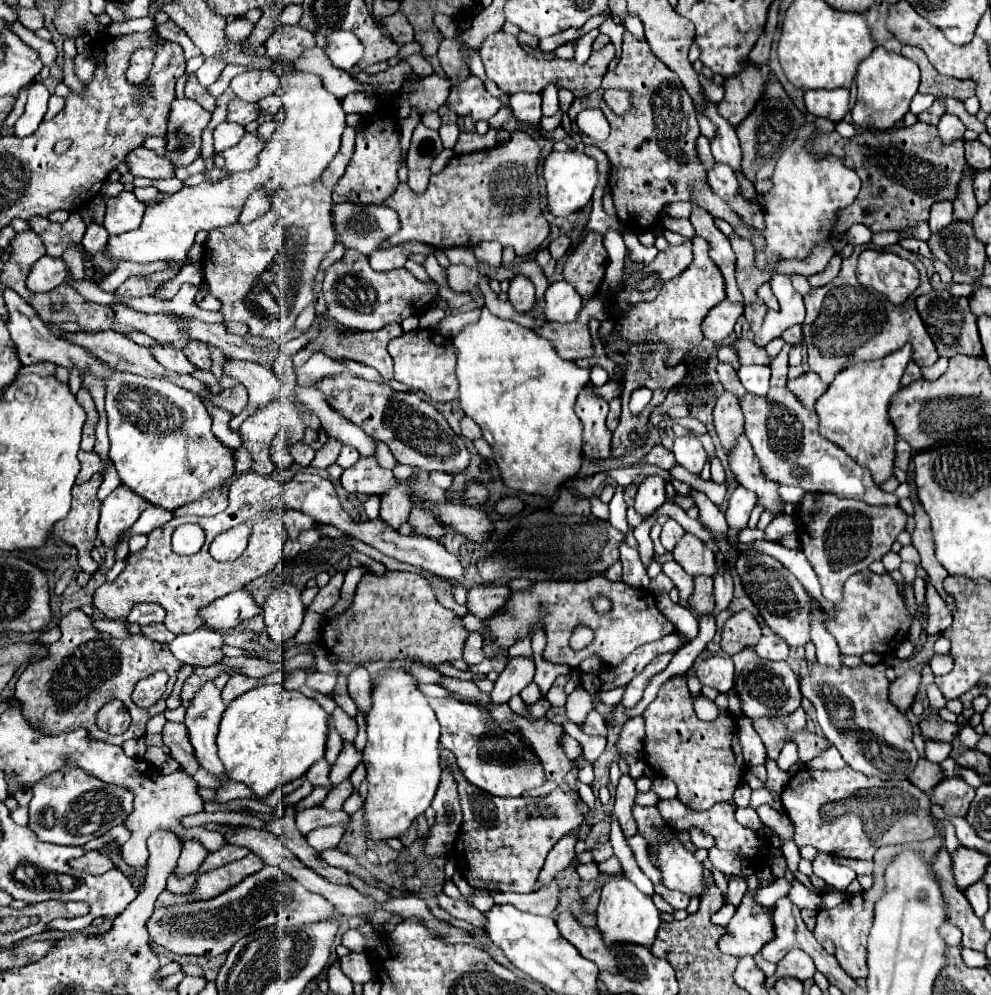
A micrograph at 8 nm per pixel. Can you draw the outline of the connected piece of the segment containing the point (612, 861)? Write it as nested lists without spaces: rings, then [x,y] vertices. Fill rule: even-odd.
[[[615,856],[599,863],[599,869],[601,869],[601,873],[605,873],[605,875],[609,875],[609,877],[617,876],[622,872],[622,866]]]

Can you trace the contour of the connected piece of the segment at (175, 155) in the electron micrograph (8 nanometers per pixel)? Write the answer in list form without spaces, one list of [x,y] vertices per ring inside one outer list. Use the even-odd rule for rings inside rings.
[[[175,99],[171,105],[169,127],[167,127],[167,159],[175,165],[189,165],[201,157],[201,133],[211,121],[197,101]]]

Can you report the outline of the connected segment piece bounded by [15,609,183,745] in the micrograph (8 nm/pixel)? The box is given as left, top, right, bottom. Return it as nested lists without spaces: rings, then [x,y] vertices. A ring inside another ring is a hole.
[[[81,609],[67,613],[61,619],[59,629],[63,635],[57,643],[49,645],[49,657],[29,663],[17,681],[15,697],[23,703],[27,721],[33,727],[39,727],[43,735],[61,735],[83,727],[87,729],[91,739],[111,745],[123,745],[127,739],[145,735],[147,721],[153,715],[165,711],[165,697],[171,693],[175,675],[183,663],[173,657],[165,643],[151,641],[145,635],[127,635],[123,639],[113,639],[107,635],[99,635],[95,629],[87,629],[87,615]],[[155,671],[165,671],[169,675],[167,691],[155,705],[151,705],[149,709],[141,709],[131,701],[131,693],[141,679],[153,675]],[[109,699],[121,699],[133,719],[129,729],[117,737],[105,735],[95,725],[95,713]]]

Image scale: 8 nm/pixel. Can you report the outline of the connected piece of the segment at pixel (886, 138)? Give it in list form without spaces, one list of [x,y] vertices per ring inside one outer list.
[[[915,123],[911,127],[891,131],[865,131],[851,139],[841,137],[837,131],[815,135],[809,149],[815,155],[835,155],[845,167],[853,169],[861,181],[861,193],[855,203],[839,211],[839,221],[833,227],[835,233],[845,233],[853,223],[867,225],[877,231],[899,231],[921,219],[929,217],[929,209],[935,201],[955,199],[961,171],[967,167],[963,157],[963,141],[943,145],[937,127]]]

